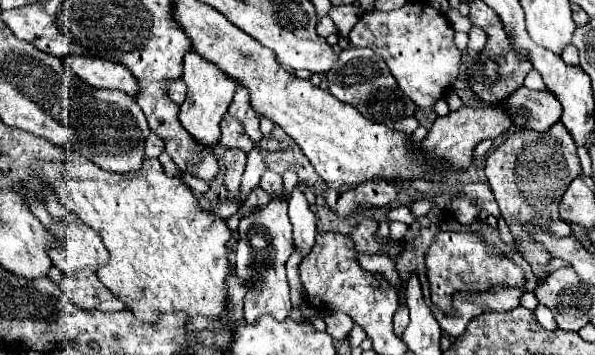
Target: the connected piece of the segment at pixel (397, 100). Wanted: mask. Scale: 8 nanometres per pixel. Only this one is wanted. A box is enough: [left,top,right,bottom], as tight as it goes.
[326,46,416,126]

